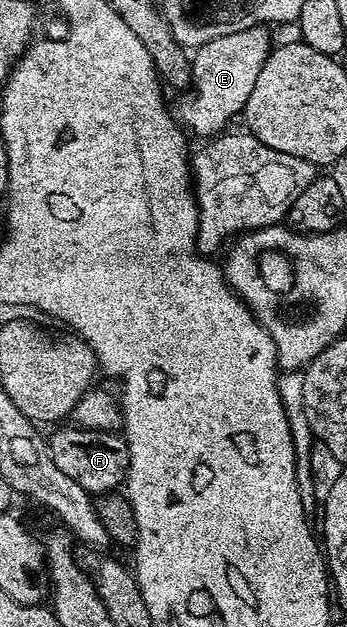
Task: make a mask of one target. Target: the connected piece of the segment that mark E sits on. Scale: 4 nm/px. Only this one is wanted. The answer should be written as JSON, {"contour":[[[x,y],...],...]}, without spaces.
{"contour":[[[263,26],[237,30],[237,34],[225,34],[221,38],[207,40],[194,49],[191,61],[191,84],[195,93],[187,92],[179,100],[177,119],[188,133],[196,132],[202,138],[211,138],[222,133],[227,124],[236,115],[242,113],[243,107],[249,102],[249,94],[253,94],[253,85],[257,82],[257,74],[261,74],[261,66],[267,61],[267,56],[273,47],[268,29]]]}

